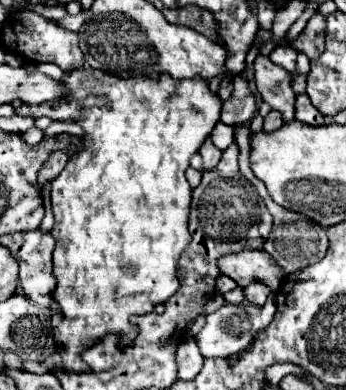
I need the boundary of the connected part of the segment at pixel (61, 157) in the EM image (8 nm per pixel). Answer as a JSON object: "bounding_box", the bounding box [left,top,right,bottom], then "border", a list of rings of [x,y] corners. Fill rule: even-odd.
{"bounding_box":[38,152,68,186],"border":[[[54,152],[54,156],[50,156],[50,160],[42,166],[42,172],[38,172],[38,182],[40,182],[40,186],[42,186],[46,180],[56,178],[56,176],[64,170],[66,162],[68,162],[68,154],[66,154],[66,152]]]}

